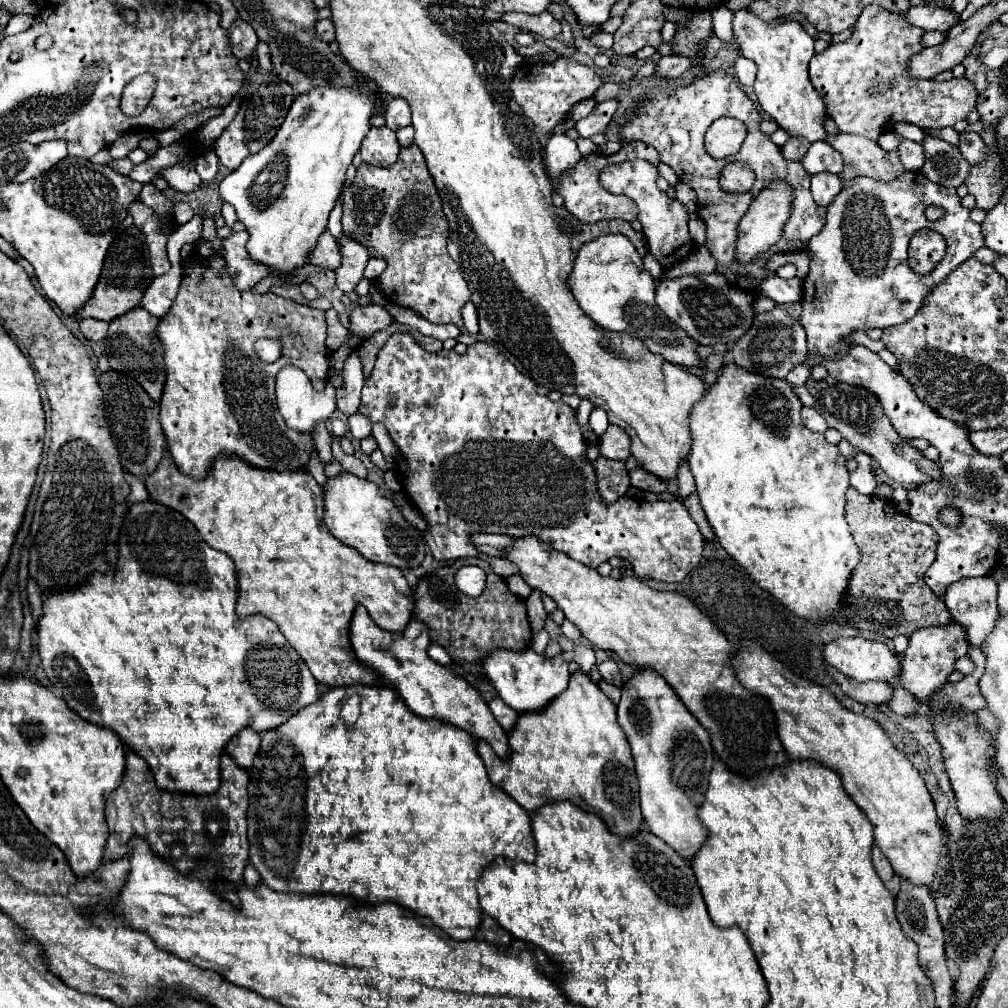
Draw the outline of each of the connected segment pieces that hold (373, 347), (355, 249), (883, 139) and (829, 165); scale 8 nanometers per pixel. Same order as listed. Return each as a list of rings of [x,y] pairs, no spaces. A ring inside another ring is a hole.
[[[392,322],[392,326],[388,326],[386,330],[380,330],[376,332],[372,338],[366,338],[360,346],[358,346],[358,354],[360,354],[360,360],[364,364],[364,376],[370,374],[374,362],[376,362],[376,356],[378,352],[382,350],[384,342],[394,334],[394,332],[408,332],[408,328],[404,324],[398,324],[398,322]]]
[[[342,234],[340,238],[340,254],[342,254],[342,264],[336,270],[336,286],[342,292],[350,294],[360,282],[366,262],[370,260],[370,254],[368,250],[364,250],[364,246],[360,246],[358,242],[352,242],[348,234]]]
[[[884,132],[880,138],[878,138],[878,144],[884,148],[884,150],[896,150],[900,142],[900,136],[896,132]]]
[[[814,142],[808,154],[802,158],[802,166],[810,174],[834,172],[840,176],[840,170],[844,168],[842,162],[844,160],[840,158],[840,154],[836,154],[836,150],[832,150],[832,146],[828,146],[826,142]]]

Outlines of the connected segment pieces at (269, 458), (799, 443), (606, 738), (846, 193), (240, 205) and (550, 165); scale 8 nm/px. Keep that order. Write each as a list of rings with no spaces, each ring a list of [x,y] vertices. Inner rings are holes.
[[[196,258],[192,260],[190,264],[186,264],[186,272],[182,274],[182,282],[180,282],[180,290],[178,290],[178,296],[172,304],[172,308],[168,310],[168,314],[164,318],[160,318],[158,322],[158,338],[160,338],[160,344],[164,346],[164,366],[166,366],[166,384],[164,384],[164,392],[162,392],[162,398],[160,398],[160,422],[162,422],[162,428],[164,428],[164,434],[166,434],[166,442],[168,442],[168,448],[172,452],[172,458],[174,462],[178,464],[178,468],[188,474],[188,476],[194,476],[194,478],[202,478],[210,466],[210,462],[220,454],[220,452],[230,452],[230,454],[238,454],[240,458],[244,458],[248,464],[252,466],[260,466],[260,468],[270,468],[270,470],[298,470],[298,468],[306,468],[308,464],[308,456],[310,456],[310,450],[312,450],[312,440],[308,438],[308,434],[300,434],[300,432],[294,432],[290,430],[278,408],[276,408],[276,396],[274,396],[274,382],[276,382],[276,374],[286,366],[286,364],[292,364],[292,366],[298,366],[300,370],[304,370],[304,374],[310,378],[312,386],[316,392],[324,390],[326,388],[326,374],[328,374],[328,356],[326,356],[326,320],[324,320],[324,312],[322,310],[316,310],[312,306],[304,306],[304,304],[298,304],[294,300],[286,300],[286,298],[280,298],[272,292],[266,292],[266,294],[256,294],[254,290],[236,290],[236,286],[232,286],[232,280],[230,280],[230,274],[228,270],[224,272],[218,272],[210,266],[210,260],[208,258]],[[258,338],[272,338],[272,340],[278,340],[282,344],[282,354],[276,362],[260,362],[260,358],[256,358],[256,350],[254,350],[254,344]]]
[[[726,364],[704,398],[690,410],[692,446],[688,464],[700,504],[722,548],[746,568],[760,588],[768,590],[796,616],[822,622],[834,618],[860,554],[844,522],[844,494],[850,486],[846,458],[838,452],[838,446],[824,440],[824,434],[806,430],[800,408],[802,402],[788,382]]]
[[[580,668],[570,674],[568,688],[552,702],[548,702],[542,710],[518,714],[516,726],[512,728],[512,732],[508,732],[508,744],[508,758],[498,758],[488,742],[478,740],[476,750],[486,764],[490,780],[506,794],[510,794],[524,810],[534,812],[542,804],[554,800],[572,800],[582,810],[602,816],[608,828],[620,836],[630,836],[640,830],[642,812],[638,804],[638,780],[634,774],[634,762],[630,758],[630,746],[622,728],[616,722],[616,706],[602,692],[602,688]]]
[[[906,170],[900,178],[892,182],[880,182],[866,176],[858,176],[850,180],[842,188],[842,192],[832,200],[832,206],[826,208],[824,230],[812,236],[808,242],[808,250],[812,252],[812,262],[810,262],[810,272],[804,280],[802,316],[800,316],[800,324],[806,328],[806,334],[808,334],[808,352],[834,358],[848,350],[848,344],[840,342],[842,336],[854,330],[888,328],[888,326],[896,326],[910,320],[924,304],[924,298],[940,282],[944,282],[944,276],[956,270],[960,262],[966,262],[968,258],[972,258],[974,252],[982,246],[984,246],[984,240],[982,240],[980,224],[970,220],[970,210],[960,204],[960,196],[956,194],[956,190],[932,184],[928,178],[924,178],[922,172]],[[930,204],[944,208],[946,216],[938,222],[926,220],[924,210]],[[924,228],[944,234],[944,240],[948,242],[948,254],[928,276],[920,276],[908,266],[908,244],[912,240],[912,234]]]
[[[362,76],[352,86],[318,86],[306,94],[300,94],[290,112],[276,132],[276,138],[264,150],[250,154],[238,170],[228,174],[220,182],[220,198],[236,208],[238,220],[246,226],[250,240],[248,240],[248,254],[260,262],[272,266],[274,272],[286,274],[302,264],[308,262],[308,252],[316,244],[316,238],[326,230],[328,214],[334,208],[334,202],[340,194],[340,188],[346,178],[346,170],[352,164],[354,156],[360,152],[362,140],[368,136],[372,128],[372,118],[384,114],[386,98],[374,82]]]
[[[554,134],[546,144],[546,168],[548,174],[556,180],[564,170],[570,170],[580,160],[576,142],[566,134]]]

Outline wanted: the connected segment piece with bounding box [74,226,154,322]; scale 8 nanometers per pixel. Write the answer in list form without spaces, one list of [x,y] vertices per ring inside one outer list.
[[[130,226],[126,232],[122,232],[108,248],[104,266],[102,266],[102,274],[98,278],[96,290],[90,298],[90,302],[84,304],[84,308],[80,308],[74,318],[82,320],[82,318],[98,318],[98,320],[114,320],[116,316],[122,316],[126,312],[130,312],[132,308],[140,306],[140,298],[144,294],[144,290],[148,288],[148,284],[152,282],[154,274],[150,268],[150,260],[148,260],[148,246],[144,242],[144,236],[138,228]]]

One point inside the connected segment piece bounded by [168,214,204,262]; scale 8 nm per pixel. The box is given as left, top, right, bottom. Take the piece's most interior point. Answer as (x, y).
(190, 232)

